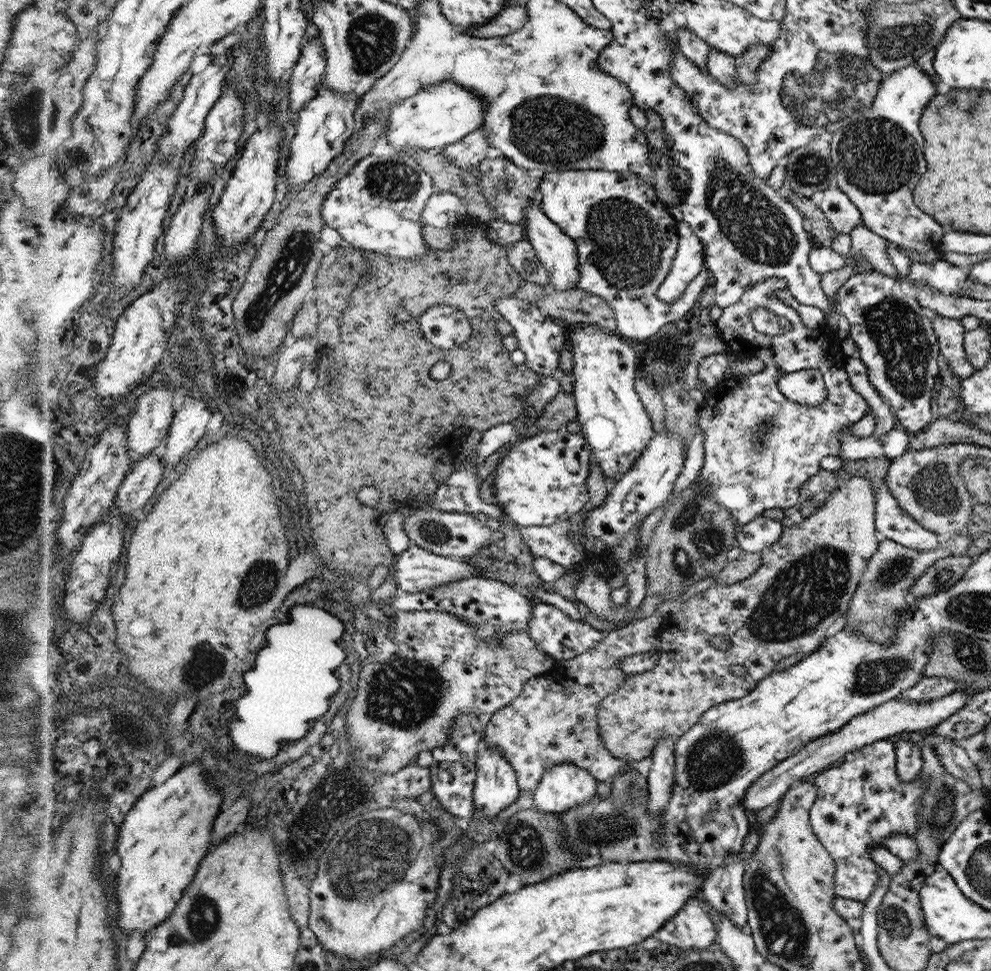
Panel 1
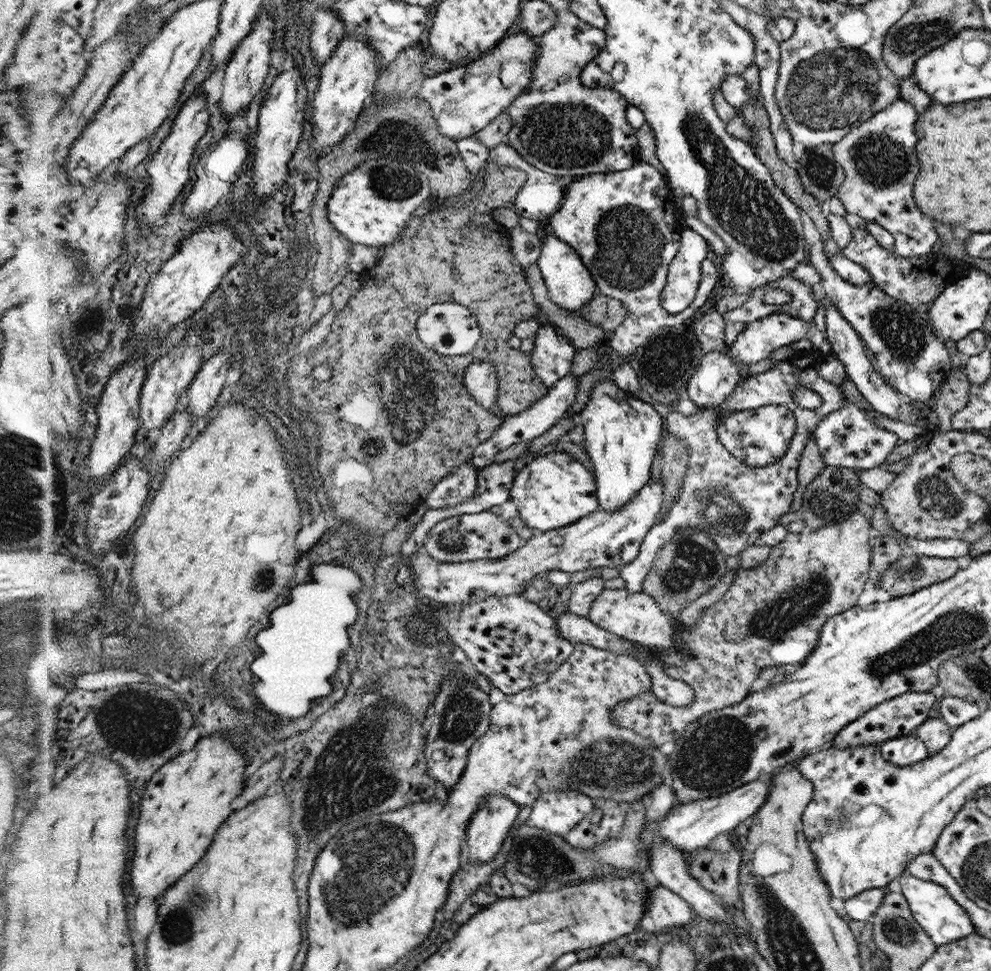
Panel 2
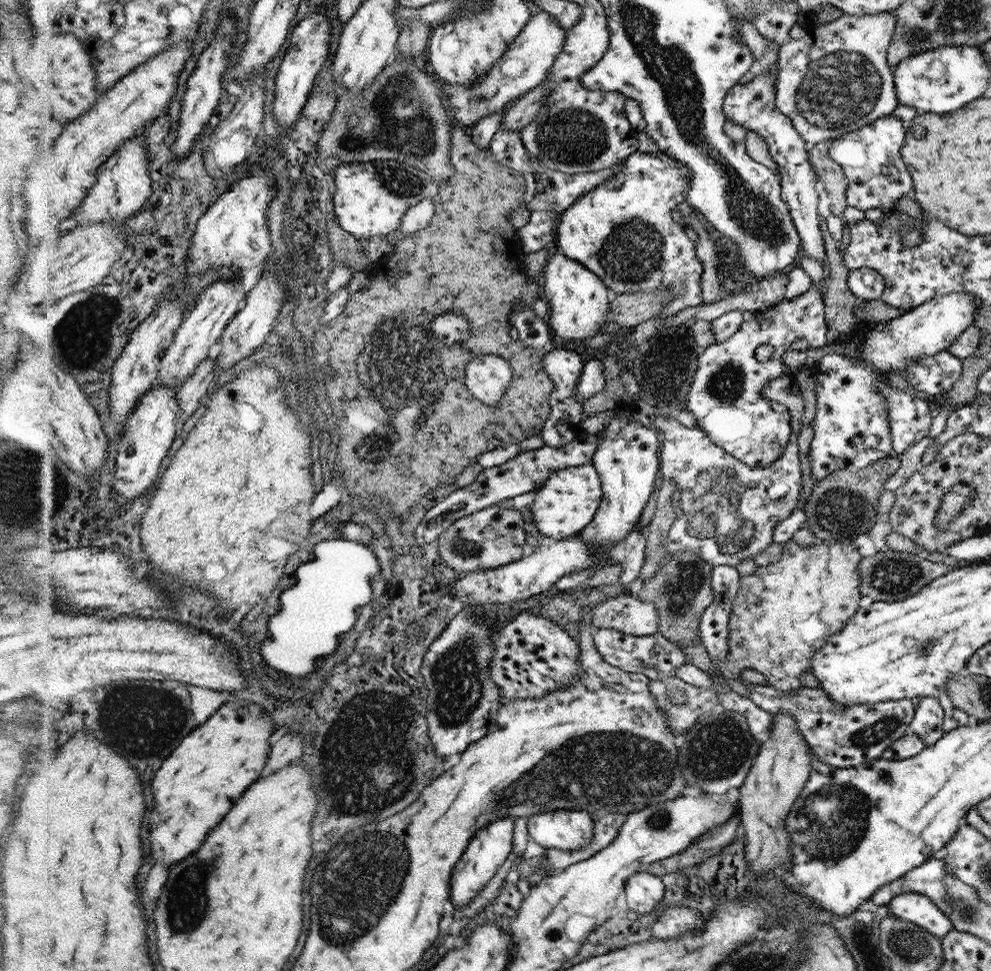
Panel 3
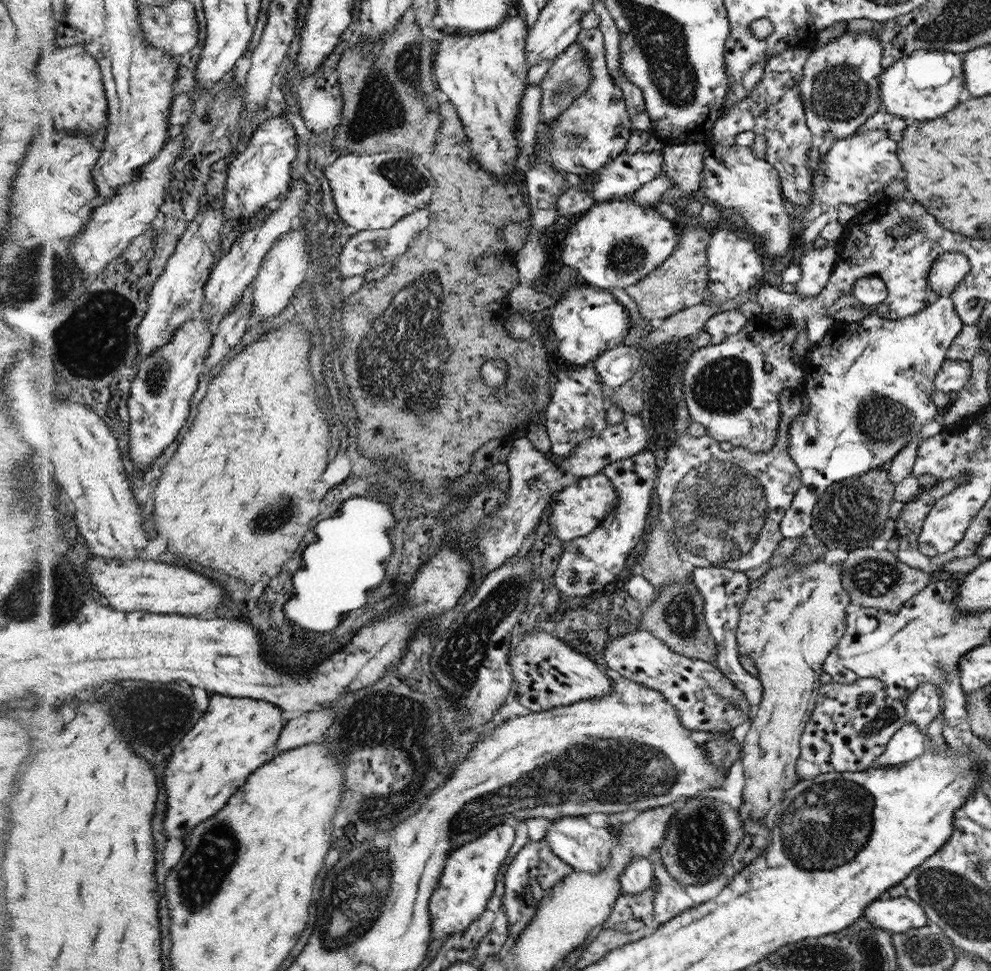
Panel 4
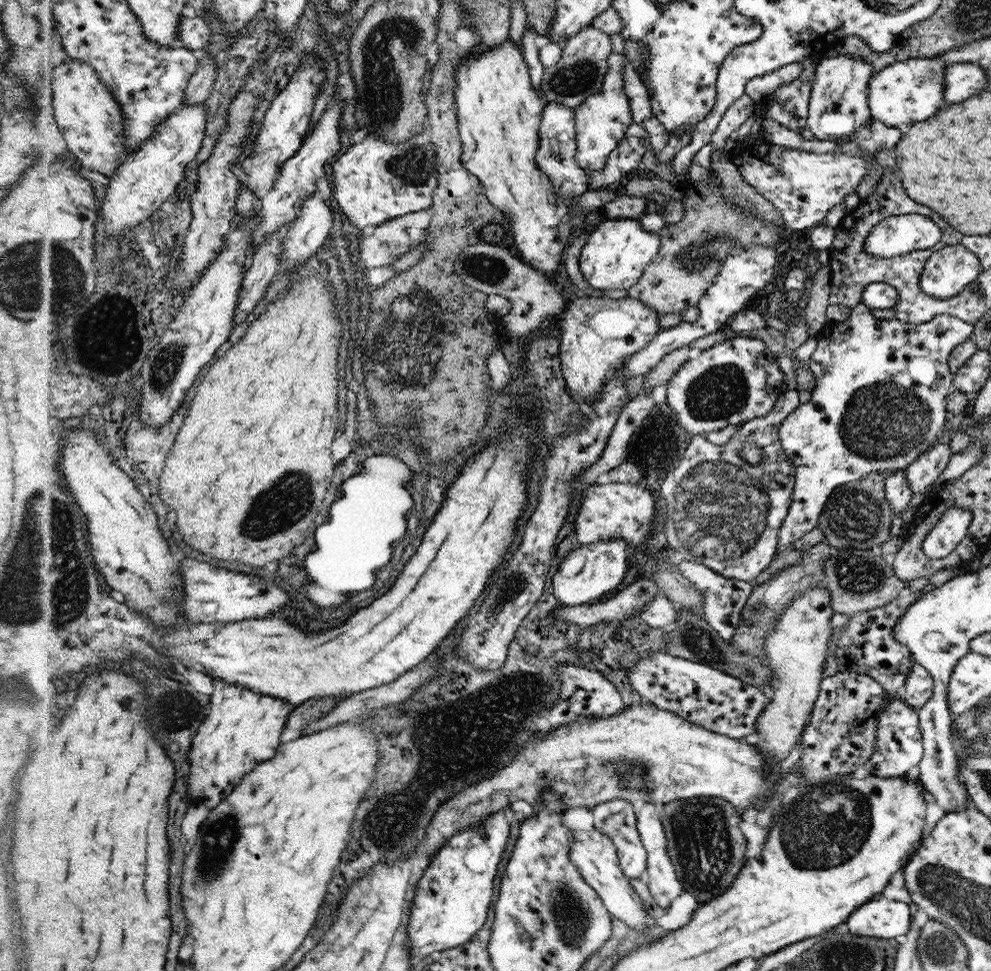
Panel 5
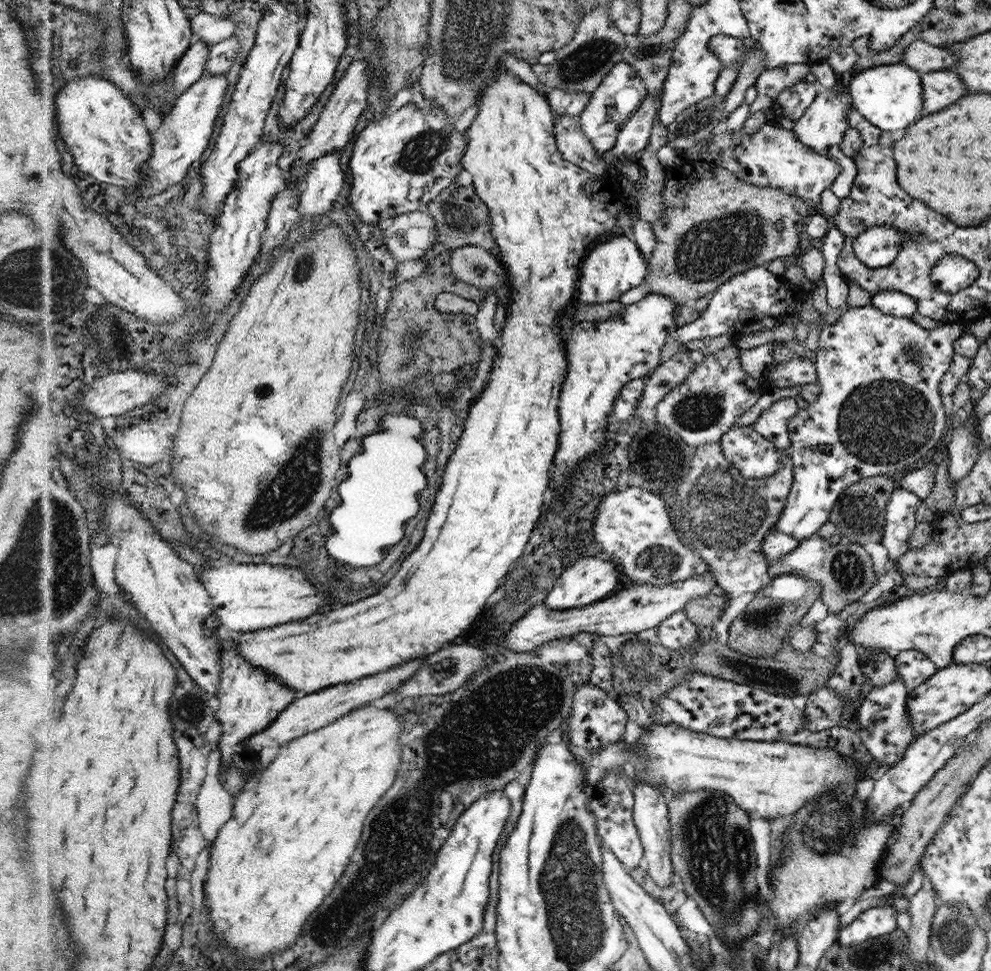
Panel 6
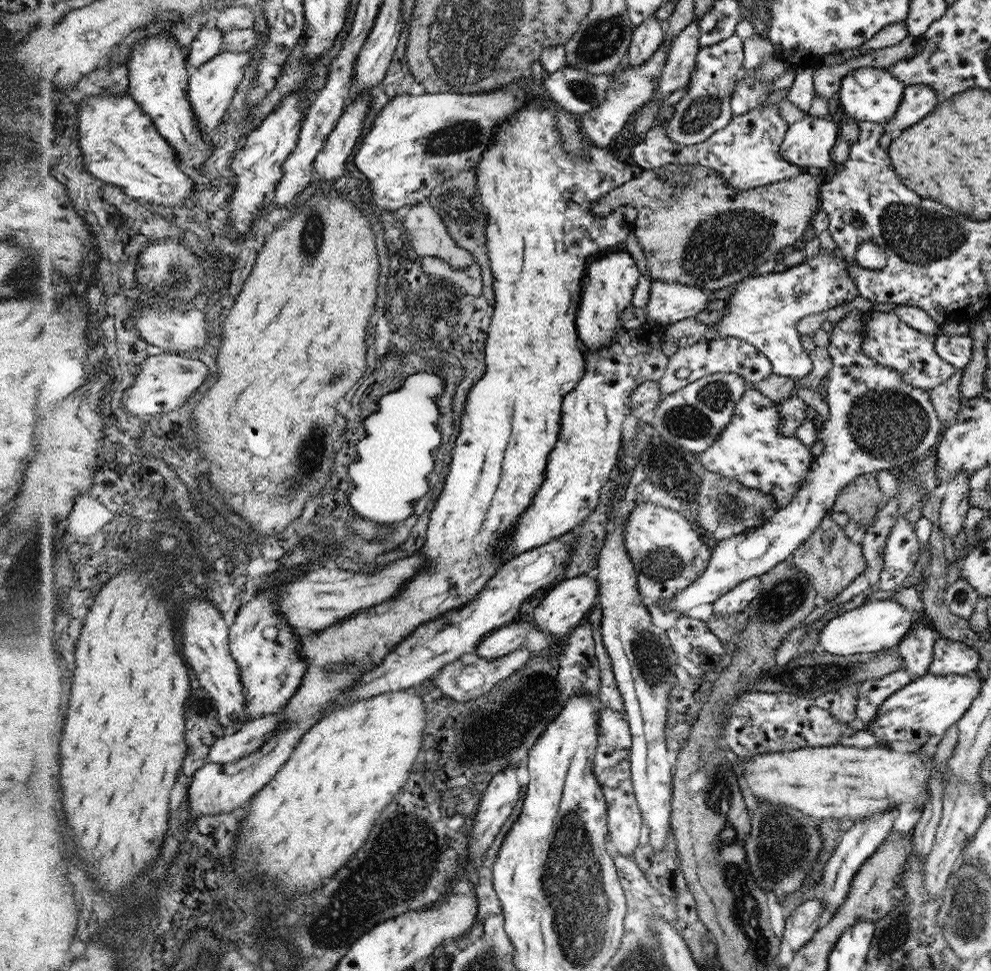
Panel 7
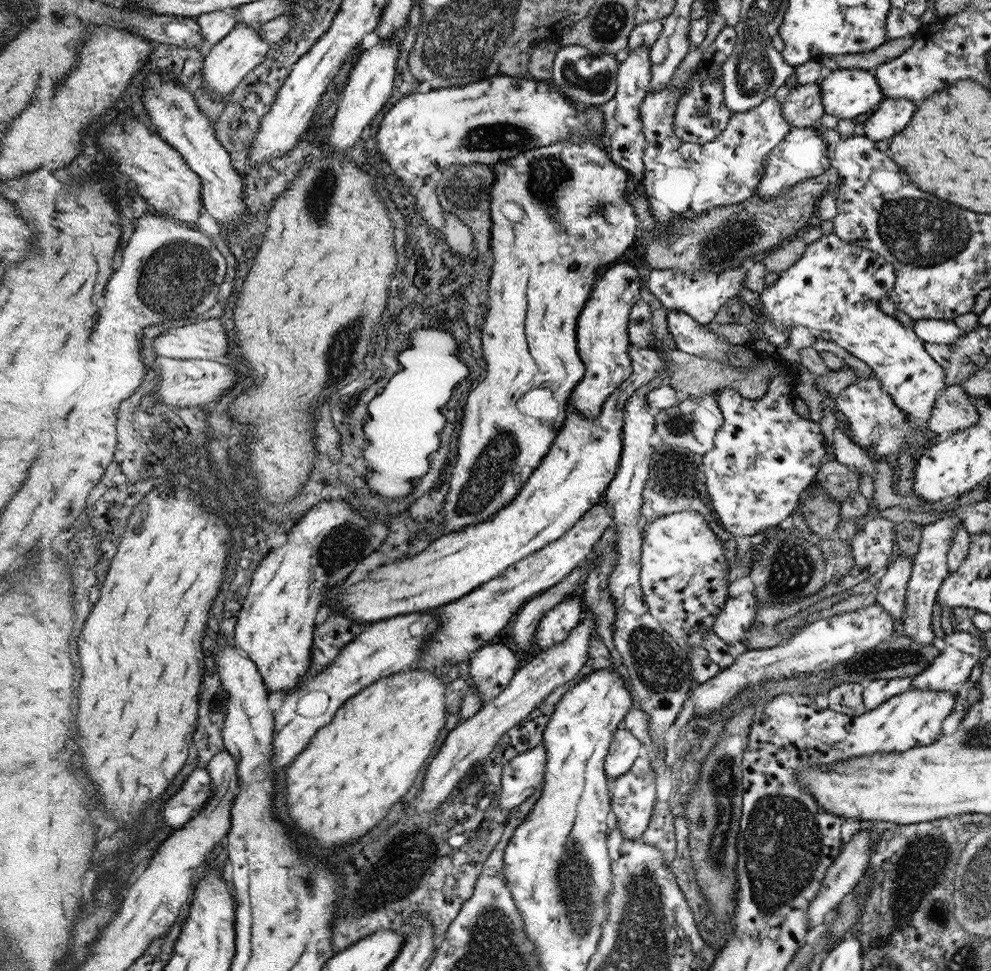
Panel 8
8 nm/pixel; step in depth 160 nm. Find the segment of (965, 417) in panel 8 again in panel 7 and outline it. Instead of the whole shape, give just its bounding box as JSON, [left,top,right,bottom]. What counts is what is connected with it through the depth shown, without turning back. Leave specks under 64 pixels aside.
[929,368,963,420]

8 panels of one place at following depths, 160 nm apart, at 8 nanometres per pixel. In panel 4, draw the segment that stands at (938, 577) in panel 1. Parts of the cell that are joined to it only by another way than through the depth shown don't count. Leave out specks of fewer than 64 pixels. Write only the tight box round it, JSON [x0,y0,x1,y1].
[841,547,934,611]

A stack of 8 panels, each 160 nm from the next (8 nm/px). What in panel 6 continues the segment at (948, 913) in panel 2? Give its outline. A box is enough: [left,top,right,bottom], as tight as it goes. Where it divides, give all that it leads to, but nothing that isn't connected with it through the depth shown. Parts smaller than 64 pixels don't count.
[837,904,898,950]

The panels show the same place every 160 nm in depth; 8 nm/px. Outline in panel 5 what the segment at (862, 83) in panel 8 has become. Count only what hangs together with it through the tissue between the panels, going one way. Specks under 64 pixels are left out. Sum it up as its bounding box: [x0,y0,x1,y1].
[868,57,947,131]

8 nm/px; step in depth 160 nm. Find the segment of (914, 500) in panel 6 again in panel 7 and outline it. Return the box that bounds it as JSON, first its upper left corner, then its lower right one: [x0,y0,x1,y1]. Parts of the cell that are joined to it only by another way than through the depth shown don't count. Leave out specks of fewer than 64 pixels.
[878,516,921,591]

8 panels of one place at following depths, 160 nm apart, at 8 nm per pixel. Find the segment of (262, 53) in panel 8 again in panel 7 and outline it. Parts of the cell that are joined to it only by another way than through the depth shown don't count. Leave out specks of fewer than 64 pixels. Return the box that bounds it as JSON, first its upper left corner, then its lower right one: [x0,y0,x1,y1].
[190,51,254,134]

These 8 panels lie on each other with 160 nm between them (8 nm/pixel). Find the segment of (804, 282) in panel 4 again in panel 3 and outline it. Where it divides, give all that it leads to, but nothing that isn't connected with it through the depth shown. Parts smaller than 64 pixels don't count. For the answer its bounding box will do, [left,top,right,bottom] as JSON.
[687,287,830,467]

